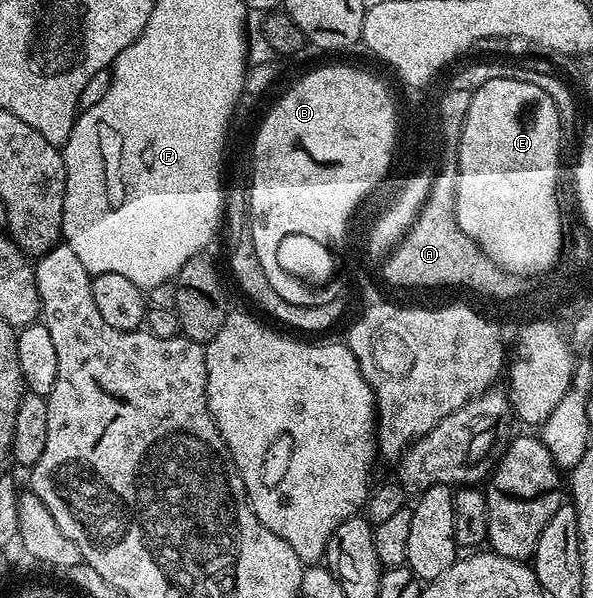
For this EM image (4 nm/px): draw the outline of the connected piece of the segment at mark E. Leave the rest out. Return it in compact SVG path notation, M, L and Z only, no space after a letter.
M491 79L484 83L470 98L468 115L460 135L458 144L458 182L454 192L454 210L460 231L467 233L492 259L492 263L501 265L509 274L533 275L532 273L546 273L554 264L559 264L564 250L564 229L562 231L562 209L558 206L558 168L562 165L562 133L564 123L556 111L556 103L548 99L548 94L532 81L520 79Z

